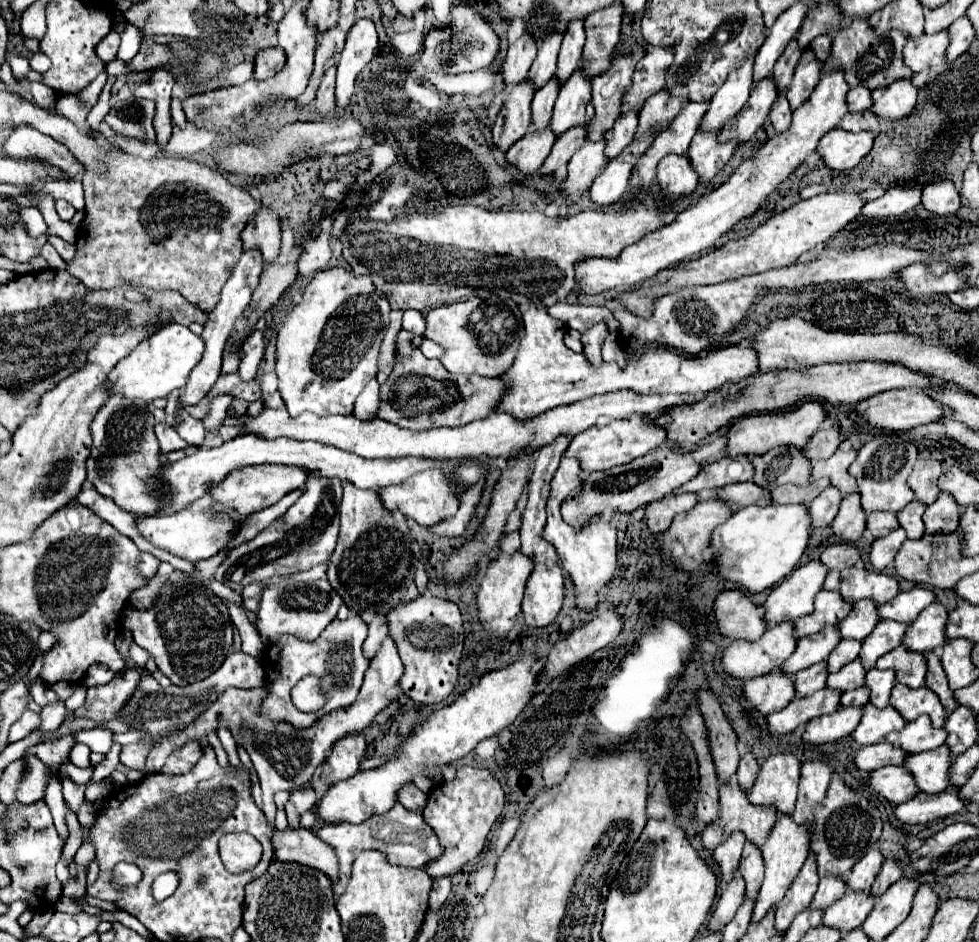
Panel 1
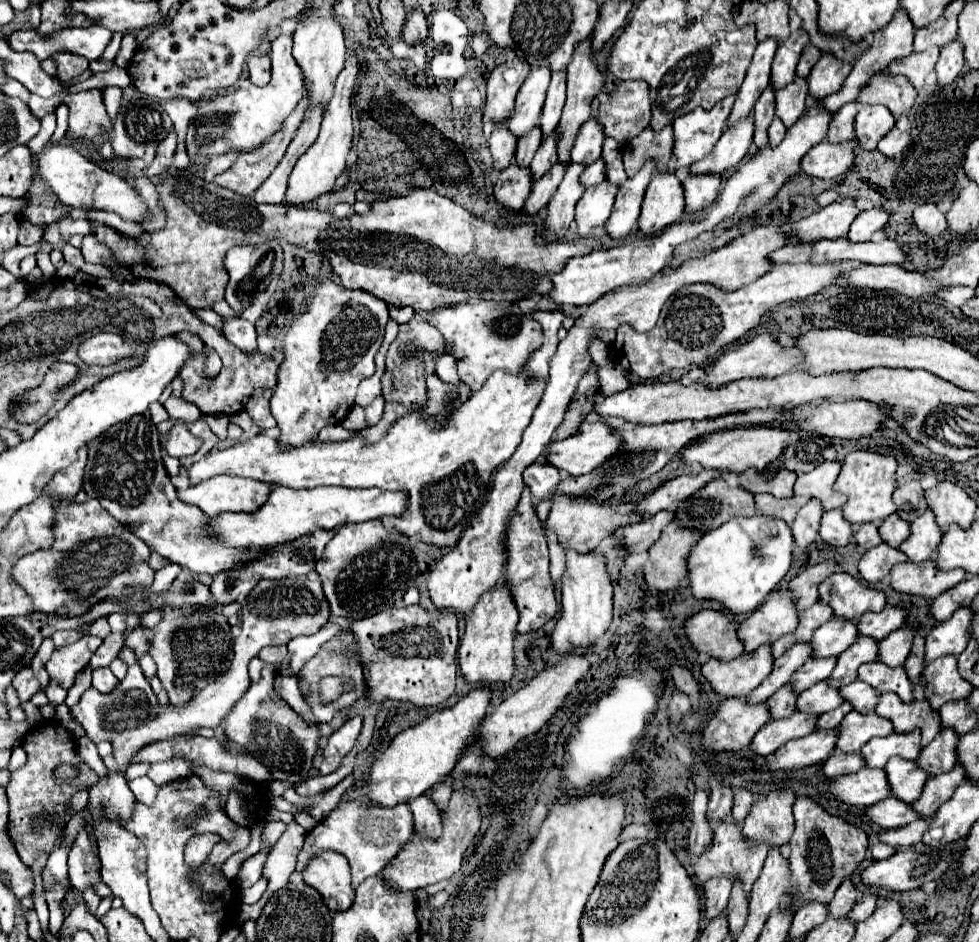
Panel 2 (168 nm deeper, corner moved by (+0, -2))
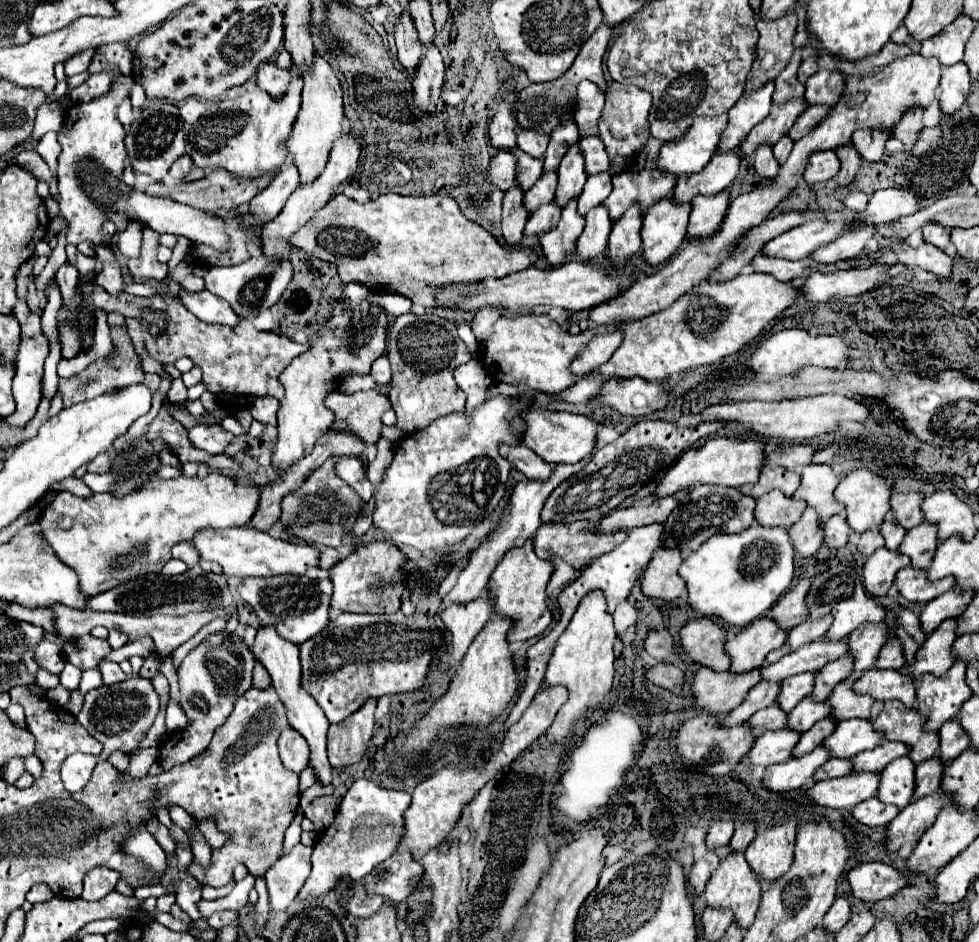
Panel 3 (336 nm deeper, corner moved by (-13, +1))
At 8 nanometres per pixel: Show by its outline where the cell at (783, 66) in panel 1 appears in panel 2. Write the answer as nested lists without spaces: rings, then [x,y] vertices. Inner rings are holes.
[[[772,84],[762,92],[754,106],[754,116],[756,116],[756,132],[754,132],[754,144],[756,148],[762,148],[768,144],[768,126],[774,120],[774,108],[776,108],[776,90]]]

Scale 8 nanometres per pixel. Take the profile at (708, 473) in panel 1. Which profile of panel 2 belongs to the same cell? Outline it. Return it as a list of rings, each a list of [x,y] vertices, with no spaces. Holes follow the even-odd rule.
[[[688,470],[668,482],[664,482],[658,490],[654,490],[648,498],[644,498],[636,510],[640,514],[650,514],[654,516],[660,510],[674,510],[674,506],[678,506],[678,502],[690,498],[690,494],[698,492],[702,486],[706,486],[706,482],[712,482],[712,478],[722,478],[722,474],[718,474],[718,470]]]

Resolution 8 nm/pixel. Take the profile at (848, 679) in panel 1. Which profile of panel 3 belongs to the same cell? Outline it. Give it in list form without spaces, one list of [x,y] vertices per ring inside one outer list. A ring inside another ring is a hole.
[[[805,697],[803,701],[797,703],[797,707],[787,713],[787,727],[791,727],[793,731],[805,733],[809,731],[819,719],[825,719],[829,713],[829,707],[825,705],[825,701],[815,703],[811,701],[811,697]]]

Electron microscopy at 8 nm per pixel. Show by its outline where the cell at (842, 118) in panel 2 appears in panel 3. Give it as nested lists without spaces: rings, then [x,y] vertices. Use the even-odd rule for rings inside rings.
[[[849,143],[849,145],[843,145],[837,149],[837,157],[841,161],[841,169],[837,173],[837,185],[839,187],[847,187],[849,183],[853,183],[857,171],[859,171],[859,165],[861,165],[861,157],[859,153],[855,151],[855,147]]]

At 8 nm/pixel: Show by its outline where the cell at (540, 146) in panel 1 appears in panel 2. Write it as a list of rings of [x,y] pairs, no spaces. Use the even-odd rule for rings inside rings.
[[[510,164],[506,170],[502,170],[498,174],[498,182],[494,186],[494,196],[496,200],[508,208],[508,210],[522,210],[524,208],[524,202],[530,194],[530,188],[532,188],[532,182],[534,182],[534,176],[532,176],[532,170],[530,168],[522,168],[518,164]],[[508,182],[510,186],[498,186]]]

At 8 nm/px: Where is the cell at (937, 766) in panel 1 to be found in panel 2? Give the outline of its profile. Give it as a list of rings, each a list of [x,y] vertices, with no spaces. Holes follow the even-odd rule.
[[[898,756],[890,758],[884,770],[888,774],[892,794],[904,802],[916,802],[916,798],[924,790],[926,780],[930,778],[930,774],[926,774],[926,770],[918,766],[918,762]]]

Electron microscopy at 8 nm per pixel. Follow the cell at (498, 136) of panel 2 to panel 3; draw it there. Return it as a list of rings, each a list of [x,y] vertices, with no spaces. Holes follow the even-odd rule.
[[[499,151],[489,161],[489,167],[485,171],[485,179],[487,179],[487,183],[501,189],[503,193],[509,191],[513,181],[515,181],[515,157],[513,157],[513,153],[511,151]]]

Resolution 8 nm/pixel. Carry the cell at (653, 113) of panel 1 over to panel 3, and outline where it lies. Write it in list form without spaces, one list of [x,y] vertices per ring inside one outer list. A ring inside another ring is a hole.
[[[649,139],[647,145],[643,147],[643,151],[635,153],[631,157],[631,163],[627,165],[627,169],[623,173],[619,173],[617,177],[613,177],[613,191],[611,195],[603,201],[603,205],[609,209],[611,221],[617,221],[631,205],[639,205],[641,213],[647,213],[647,209],[657,203],[663,197],[671,195],[671,187],[675,187],[675,177],[673,175],[663,175],[663,171],[657,169],[657,159],[659,159],[659,145],[663,145],[663,141],[659,139]]]

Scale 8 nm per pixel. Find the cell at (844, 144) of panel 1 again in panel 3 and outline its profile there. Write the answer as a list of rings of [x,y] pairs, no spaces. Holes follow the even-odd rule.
[[[817,151],[815,155],[811,155],[807,169],[803,173],[803,179],[811,185],[819,181],[829,181],[839,173],[839,169],[841,169],[841,163],[835,151]]]

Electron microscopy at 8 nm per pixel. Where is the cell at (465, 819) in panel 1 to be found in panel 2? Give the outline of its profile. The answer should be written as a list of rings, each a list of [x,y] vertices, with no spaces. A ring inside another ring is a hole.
[[[454,790],[448,802],[448,808],[442,814],[442,838],[426,838],[424,832],[418,832],[412,842],[398,852],[398,856],[382,870],[382,878],[390,886],[398,886],[400,890],[418,890],[428,884],[436,884],[444,878],[454,876],[464,860],[464,852],[480,832],[482,814],[480,814],[480,802],[474,794],[474,790]]]

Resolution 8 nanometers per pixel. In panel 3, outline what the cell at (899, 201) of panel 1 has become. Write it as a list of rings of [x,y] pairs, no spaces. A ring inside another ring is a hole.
[[[863,227],[859,231],[849,231],[847,235],[841,235],[839,239],[835,239],[835,243],[827,243],[827,247],[819,247],[819,251],[811,253],[811,259],[815,263],[837,263],[837,261],[849,261],[853,257],[857,257],[865,243],[873,237],[873,229],[871,227]]]

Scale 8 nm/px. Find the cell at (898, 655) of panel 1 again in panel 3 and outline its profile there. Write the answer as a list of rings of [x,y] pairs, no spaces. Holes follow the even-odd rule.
[[[871,669],[865,671],[855,683],[855,693],[871,695],[875,701],[893,701],[899,699],[905,707],[915,707],[915,683],[907,679],[901,671],[893,669]]]

